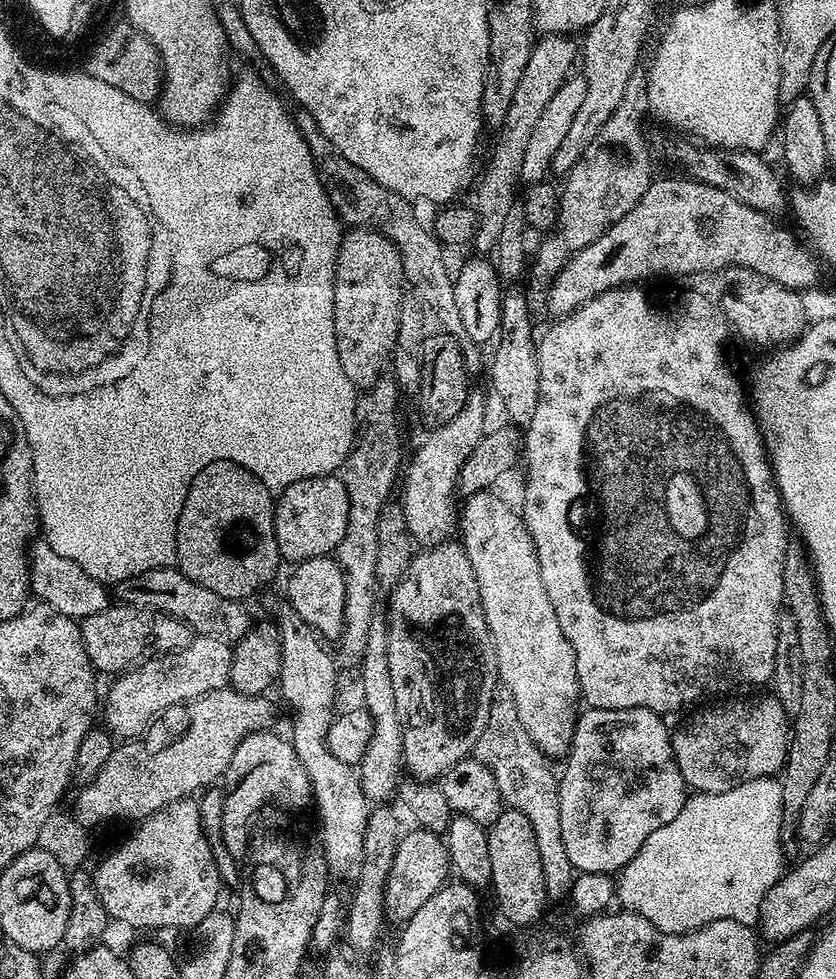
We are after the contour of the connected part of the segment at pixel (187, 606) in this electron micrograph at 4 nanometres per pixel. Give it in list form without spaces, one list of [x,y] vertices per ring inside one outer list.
[[[176,566],[142,570],[130,578],[119,580],[114,585],[114,596],[121,604],[148,608],[151,612],[164,612],[168,616],[178,618],[183,624],[189,624],[196,636],[218,638],[219,640],[224,640],[230,646],[235,645],[236,641],[241,640],[248,632],[248,629],[253,627],[254,624],[254,620],[248,617],[248,612],[244,609],[245,605],[241,601],[222,598],[222,594],[214,594],[214,590],[206,590],[206,586],[198,586],[198,582],[186,578],[186,574],[182,574],[179,567]]]

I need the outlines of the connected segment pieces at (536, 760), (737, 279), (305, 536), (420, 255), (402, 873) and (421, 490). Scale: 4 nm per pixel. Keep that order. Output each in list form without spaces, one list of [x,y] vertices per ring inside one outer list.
[[[503,690],[497,691],[490,702],[490,718],[486,718],[486,730],[478,738],[474,756],[488,767],[490,774],[494,774],[494,782],[498,782],[500,797],[505,805],[526,814],[530,826],[534,826],[538,858],[542,858],[542,874],[549,897],[567,897],[572,890],[574,869],[570,858],[566,858],[566,846],[562,846],[558,776],[548,765],[551,764],[549,757],[540,751],[530,734],[526,734],[526,726],[522,726],[522,718],[518,718],[514,698]]]
[[[731,265],[722,273],[724,279],[724,297],[718,300],[719,307],[728,321],[731,331],[736,332],[748,344],[761,344],[764,350],[792,343],[804,333],[810,323],[808,308],[799,291],[787,288],[766,274],[758,274],[753,268]]]
[[[339,475],[315,476],[294,482],[279,493],[274,507],[276,510],[274,534],[278,538],[278,550],[285,561],[299,562],[335,553],[342,542],[342,534],[346,534],[346,518],[350,518],[350,498]]]
[[[297,109],[293,113],[293,120],[315,159],[325,193],[331,198],[341,221],[355,227],[372,227],[385,235],[397,248],[401,256],[404,279],[409,285],[412,284],[413,297],[425,307],[425,313],[431,319],[433,317],[449,336],[463,337],[465,326],[462,325],[461,314],[454,298],[455,283],[444,266],[443,245],[433,236],[427,225],[420,222],[413,208],[415,205],[404,196],[382,186],[361,167],[341,155],[309,111]]]
[[[413,827],[412,832],[405,831],[402,839],[396,845],[394,862],[390,866],[390,874],[386,878],[384,887],[384,915],[389,925],[403,926],[410,922],[414,914],[426,902],[429,902],[434,893],[443,888],[450,876],[450,861],[448,859],[448,846],[435,832],[428,832],[425,828]]]
[[[476,390],[469,391],[462,410],[458,410],[458,414],[454,418],[450,418],[450,422],[433,427],[431,431],[429,431],[432,433],[425,438],[424,445],[413,454],[412,461],[410,461],[409,464],[407,461],[406,471],[402,476],[402,488],[404,484],[402,507],[406,518],[406,526],[409,527],[409,533],[417,545],[431,546],[433,544],[442,544],[451,541],[453,537],[457,535],[460,471],[466,462],[466,458],[470,458],[474,446],[478,446],[478,442],[484,436],[486,431],[484,419],[486,419],[487,416],[488,408],[484,405],[483,394],[476,392]]]

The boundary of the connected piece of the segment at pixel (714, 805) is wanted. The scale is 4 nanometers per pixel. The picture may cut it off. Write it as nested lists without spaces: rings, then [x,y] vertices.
[[[767,776],[766,778],[754,778],[753,780],[742,780],[738,786],[734,786],[725,792],[696,792],[689,795],[684,801],[682,810],[678,810],[678,818],[674,822],[666,822],[666,826],[654,830],[646,842],[642,842],[642,850],[630,858],[626,867],[618,873],[616,895],[619,903],[629,912],[637,912],[642,918],[646,918],[655,928],[663,932],[694,932],[697,928],[706,926],[715,920],[733,920],[752,926],[760,919],[760,907],[762,898],[779,882],[782,873],[785,871],[784,852],[780,849],[780,828],[785,827],[784,815],[782,814],[782,786],[779,779]]]

